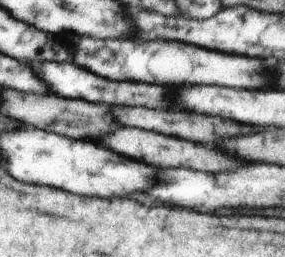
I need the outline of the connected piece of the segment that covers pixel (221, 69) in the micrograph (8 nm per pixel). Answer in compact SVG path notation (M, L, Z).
M78 36L74 43L73 63L112 81L135 81L169 86L169 88L177 88L183 84L263 88L269 84L269 78L265 76L265 66L261 60L247 58L247 56L229 56L223 52L211 52L179 41L140 41L132 38L103 40L91 38L91 36Z

